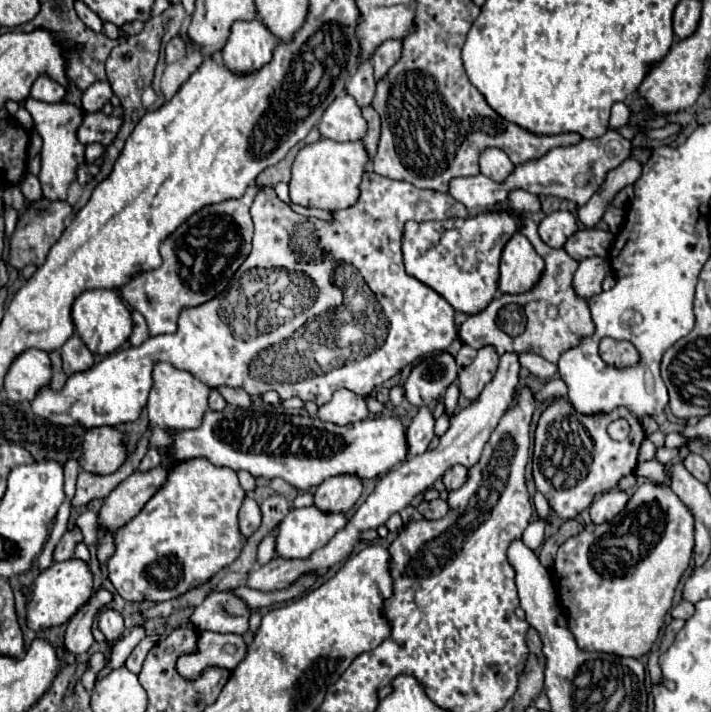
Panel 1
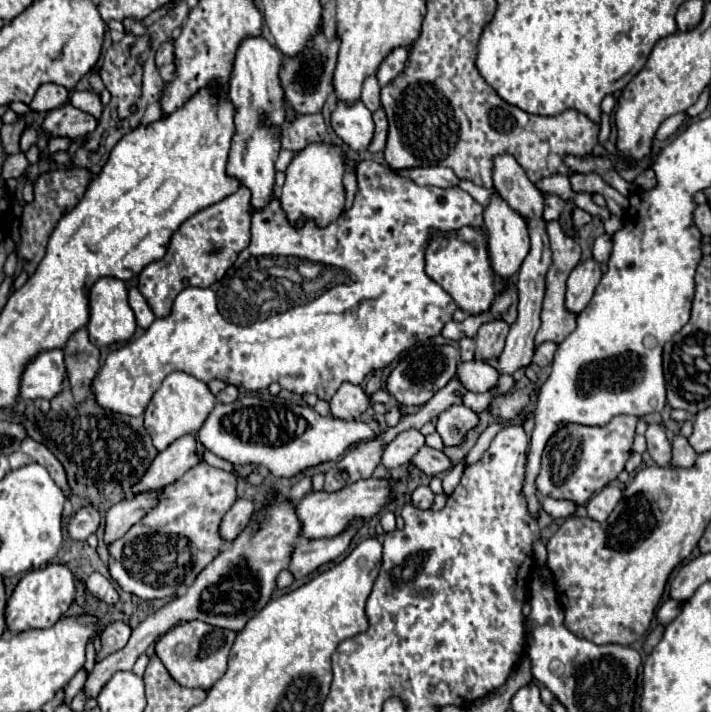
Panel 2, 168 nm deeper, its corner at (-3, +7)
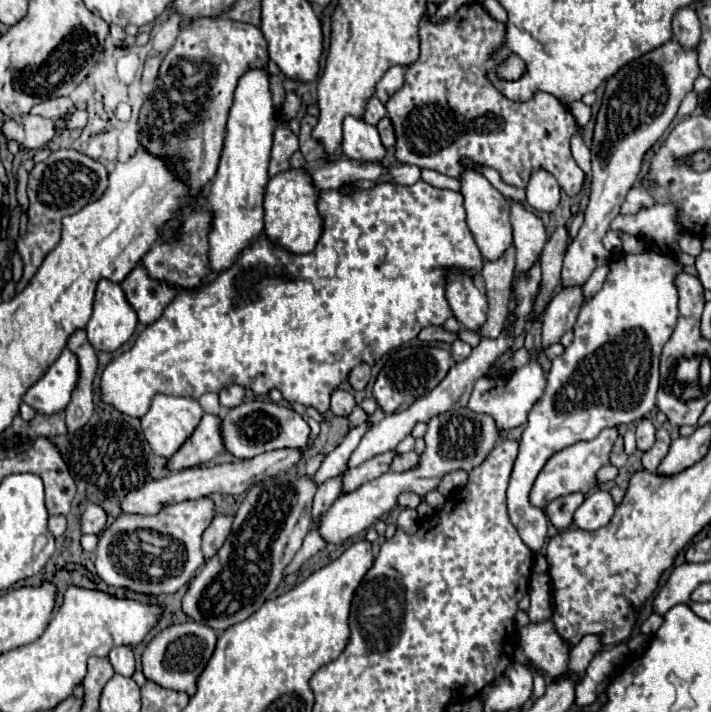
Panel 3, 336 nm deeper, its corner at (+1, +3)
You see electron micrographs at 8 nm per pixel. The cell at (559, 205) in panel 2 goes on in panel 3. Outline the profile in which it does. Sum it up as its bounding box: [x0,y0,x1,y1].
[526,170,560,212]

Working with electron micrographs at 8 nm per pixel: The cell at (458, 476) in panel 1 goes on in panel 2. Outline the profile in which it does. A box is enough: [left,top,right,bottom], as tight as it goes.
[412,446,450,476]

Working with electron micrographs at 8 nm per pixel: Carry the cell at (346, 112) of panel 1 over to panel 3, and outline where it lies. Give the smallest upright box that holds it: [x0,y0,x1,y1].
[342,116,386,162]

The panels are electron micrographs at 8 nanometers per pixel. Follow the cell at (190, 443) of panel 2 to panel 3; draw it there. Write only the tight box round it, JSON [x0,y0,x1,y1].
[168,414,222,470]

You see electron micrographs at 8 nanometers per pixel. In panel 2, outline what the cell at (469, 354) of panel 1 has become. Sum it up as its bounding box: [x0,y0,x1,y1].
[458,338,476,362]

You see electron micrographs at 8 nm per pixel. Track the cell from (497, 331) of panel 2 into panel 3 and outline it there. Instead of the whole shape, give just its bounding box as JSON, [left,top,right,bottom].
[480,248,514,338]

